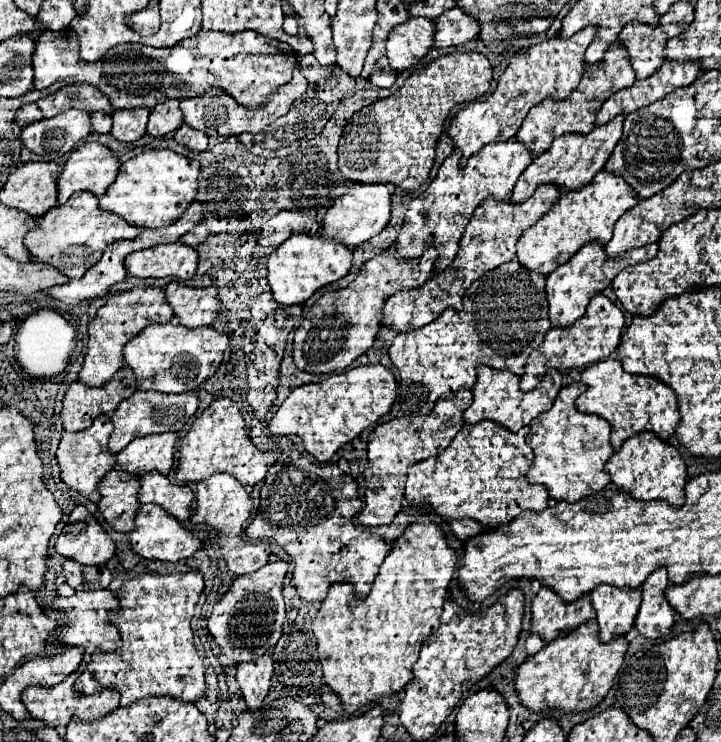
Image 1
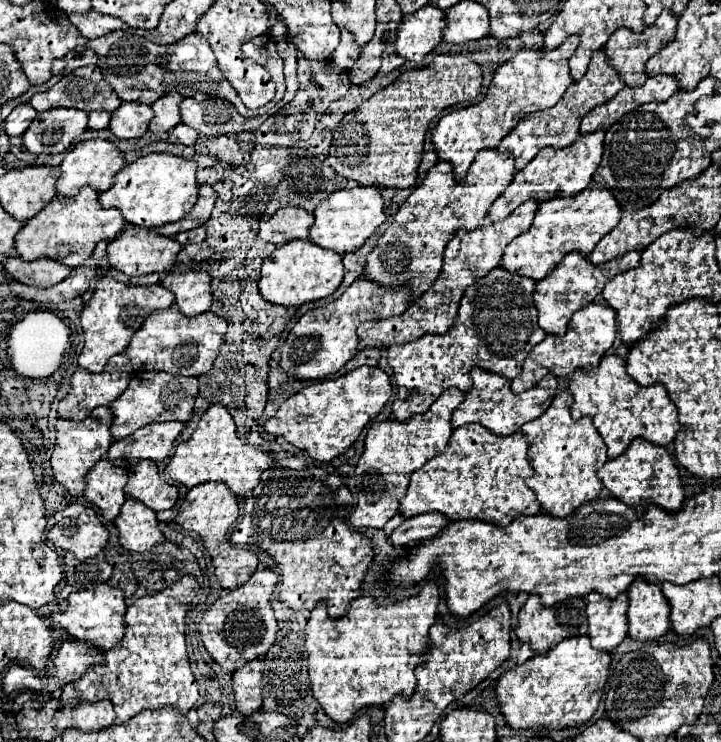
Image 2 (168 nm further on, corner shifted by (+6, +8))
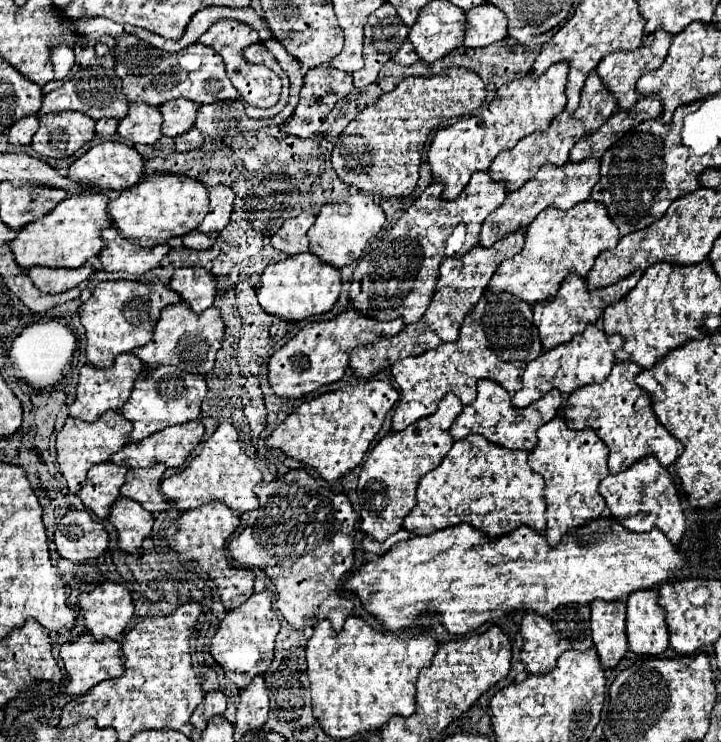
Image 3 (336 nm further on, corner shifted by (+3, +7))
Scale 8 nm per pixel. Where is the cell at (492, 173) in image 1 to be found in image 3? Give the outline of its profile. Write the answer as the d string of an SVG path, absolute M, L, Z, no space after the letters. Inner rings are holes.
M475 173L455 201L443 201L439 193L441 185L431 183L391 229L363 249L349 289L349 303L361 315L377 321L401 317L405 325L417 323L431 303L441 261L469 253L479 241L479 231L487 215L507 197L505 185L491 181L489 173Z

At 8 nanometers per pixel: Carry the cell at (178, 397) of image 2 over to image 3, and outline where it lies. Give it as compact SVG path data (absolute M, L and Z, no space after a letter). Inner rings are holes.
M159 365L157 369L143 369L135 381L129 401L121 409L123 417L133 423L131 439L141 441L165 427L199 419L205 395L207 395L207 385L201 373L185 373L171 365Z

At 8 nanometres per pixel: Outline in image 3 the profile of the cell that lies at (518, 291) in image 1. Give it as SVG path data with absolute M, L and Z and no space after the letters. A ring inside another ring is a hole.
M483 293L475 311L461 327L461 337L455 343L439 345L417 357L407 357L391 367L391 375L399 389L399 401L393 411L393 431L403 431L411 423L429 417L437 411L443 395L455 393L463 405L476 398L477 381L489 379L499 383L509 395L521 389L521 375L533 359L543 353L539 333L533 325L533 311L511 293Z

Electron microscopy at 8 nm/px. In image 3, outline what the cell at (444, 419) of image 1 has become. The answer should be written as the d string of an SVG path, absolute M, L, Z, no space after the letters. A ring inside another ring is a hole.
M447 393L441 401L437 411L431 417L419 419L415 425L409 425L405 431L385 435L369 453L367 461L361 467L357 495L361 505L361 529L369 533L377 541L385 541L389 535L397 533L403 527L403 517L411 513L417 505L415 489L419 479L435 469L445 453L449 453L453 439L449 435L449 427L455 417L461 413L463 405L453 395Z

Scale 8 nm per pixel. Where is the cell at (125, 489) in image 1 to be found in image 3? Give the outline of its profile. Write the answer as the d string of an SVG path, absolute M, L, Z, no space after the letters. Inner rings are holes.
M107 461L89 469L87 483L79 491L79 497L87 509L91 509L99 519L109 517L109 509L119 497L119 489L125 483L127 469Z

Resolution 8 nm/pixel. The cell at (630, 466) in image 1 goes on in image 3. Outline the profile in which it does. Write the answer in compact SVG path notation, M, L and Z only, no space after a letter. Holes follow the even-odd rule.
M649 455L623 473L607 475L599 485L599 495L607 501L611 515L625 529L635 533L647 533L651 529L659 529L667 535L667 539L673 545L681 543L685 531L685 515L681 509L681 499L669 471L663 469L659 461L655 461L655 457Z

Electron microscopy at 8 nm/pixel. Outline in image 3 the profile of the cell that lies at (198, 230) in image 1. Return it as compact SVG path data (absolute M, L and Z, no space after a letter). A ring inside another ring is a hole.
M193 231L191 235L183 237L183 245L187 249L209 249L213 247L213 243L217 241L217 233L201 233L201 231Z

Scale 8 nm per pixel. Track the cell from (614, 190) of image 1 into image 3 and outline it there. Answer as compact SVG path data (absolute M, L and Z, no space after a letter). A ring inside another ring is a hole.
M583 201L569 211L545 209L527 227L525 247L521 249L521 253L517 253L517 257L513 259L503 261L487 287L491 293L507 291L521 301L535 305L539 301L555 297L563 279L567 279L571 273L585 277L593 267L597 255L607 249L615 249L617 241L619 231L609 221L603 205L599 205L597 201Z

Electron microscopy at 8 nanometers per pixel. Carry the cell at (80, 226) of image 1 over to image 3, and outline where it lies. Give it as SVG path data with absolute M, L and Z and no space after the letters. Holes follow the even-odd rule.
M79 193L67 197L59 203L47 217L33 221L17 231L17 237L9 243L15 253L15 261L21 269L31 267L81 267L99 255L103 239L99 237L101 229L113 225L111 215L107 213L109 197L105 193Z

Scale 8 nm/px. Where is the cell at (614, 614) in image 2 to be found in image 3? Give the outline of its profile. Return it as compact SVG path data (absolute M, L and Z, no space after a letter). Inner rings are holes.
M621 601L591 603L591 637L603 669L613 669L627 653L625 605Z

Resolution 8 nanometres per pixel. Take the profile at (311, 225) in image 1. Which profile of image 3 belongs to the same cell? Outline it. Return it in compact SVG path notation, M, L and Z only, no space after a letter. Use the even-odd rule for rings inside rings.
M301 213L297 217L285 221L283 227L271 237L271 245L277 251L283 251L287 255L307 253L309 251L307 231L313 223L315 223L315 215L311 215L311 213Z

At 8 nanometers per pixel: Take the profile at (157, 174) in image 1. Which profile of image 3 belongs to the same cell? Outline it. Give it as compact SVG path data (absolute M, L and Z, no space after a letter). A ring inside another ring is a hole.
M173 173L145 177L139 185L121 191L121 195L109 203L109 215L119 235L141 247L155 247L167 243L171 237L183 237L195 231L207 213L207 187L197 179Z

